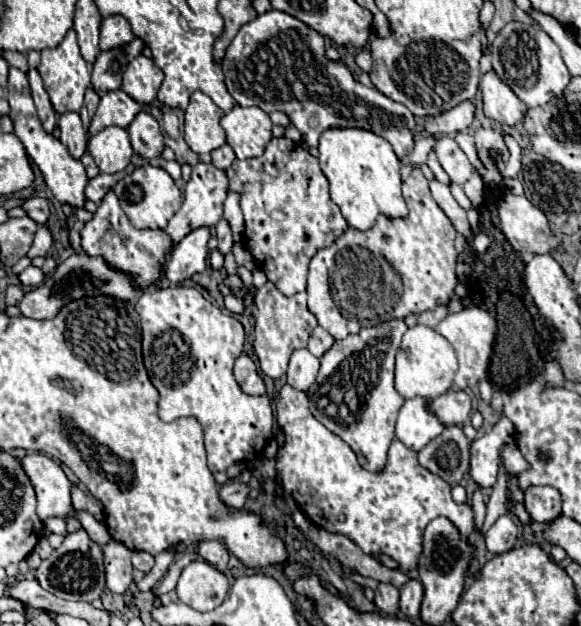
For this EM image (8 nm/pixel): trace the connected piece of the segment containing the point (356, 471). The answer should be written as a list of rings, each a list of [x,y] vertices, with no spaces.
[[[283,385],[281,393],[275,397],[275,405],[277,405],[277,423],[285,431],[285,447],[277,451],[277,471],[281,475],[283,489],[293,495],[301,511],[317,527],[323,527],[333,533],[343,533],[369,555],[377,555],[377,551],[391,555],[395,561],[399,561],[403,573],[417,567],[417,555],[421,553],[421,535],[431,519],[445,515],[457,525],[463,539],[471,535],[475,527],[473,507],[469,503],[461,503],[461,505],[455,503],[451,499],[449,483],[443,481],[439,475],[431,473],[429,469],[425,469],[417,461],[417,453],[405,447],[399,439],[391,443],[391,457],[385,471],[369,473],[357,463],[353,449],[347,443],[341,443],[341,439],[337,439],[335,433],[331,433],[325,425],[321,425],[313,417],[313,413],[309,411],[309,399],[303,391]]]

